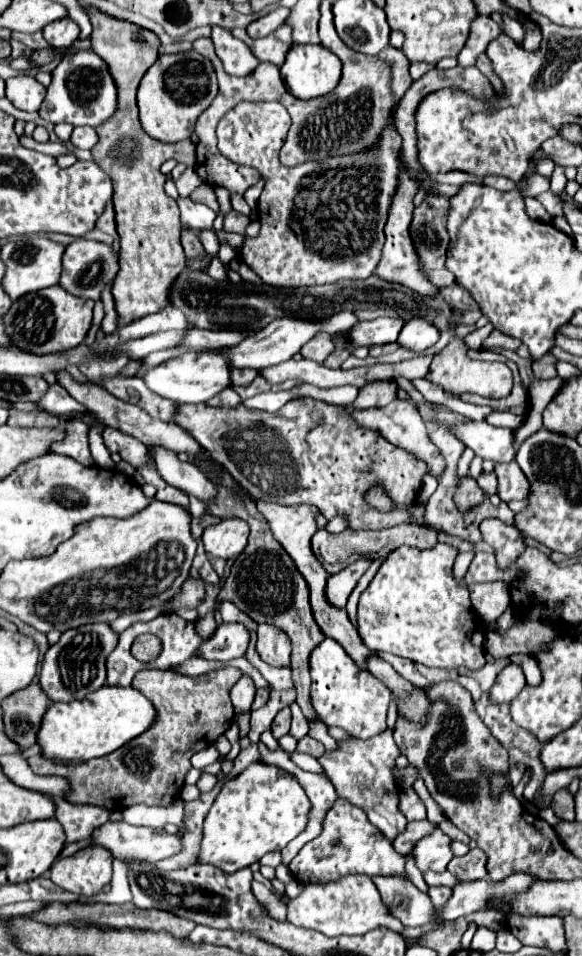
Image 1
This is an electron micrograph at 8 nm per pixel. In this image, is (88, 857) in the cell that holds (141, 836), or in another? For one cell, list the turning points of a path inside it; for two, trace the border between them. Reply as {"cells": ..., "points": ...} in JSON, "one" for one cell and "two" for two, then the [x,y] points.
{"cells":"two","points":[[92,844],[105,847],[106,849],[108,849],[109,852],[113,853],[113,856],[115,858]]}

